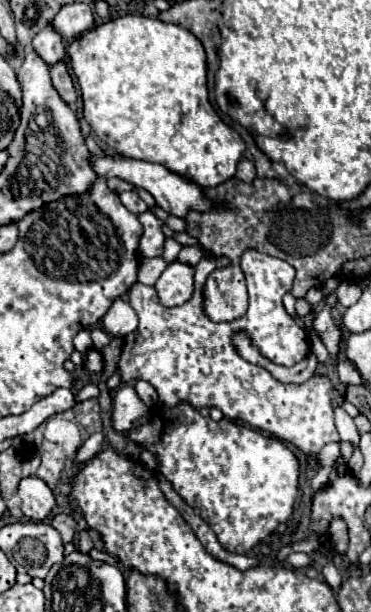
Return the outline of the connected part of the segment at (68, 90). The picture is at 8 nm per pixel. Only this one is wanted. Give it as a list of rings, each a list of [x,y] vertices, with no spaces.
[[[63,61],[51,65],[51,81],[53,81],[53,87],[57,89],[57,93],[61,95],[61,99],[65,103],[73,103],[77,99],[77,93],[75,93],[75,87],[73,87],[73,81],[71,81],[71,75],[65,67]]]

